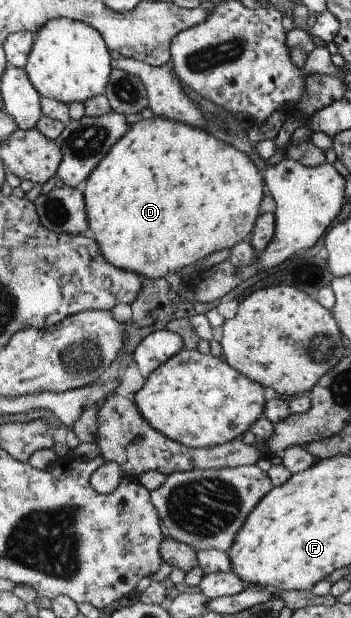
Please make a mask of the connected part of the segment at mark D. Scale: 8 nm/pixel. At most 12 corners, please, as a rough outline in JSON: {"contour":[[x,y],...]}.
{"contour":[[159,116],[83,183],[88,234],[175,277],[253,231],[253,160]]}

